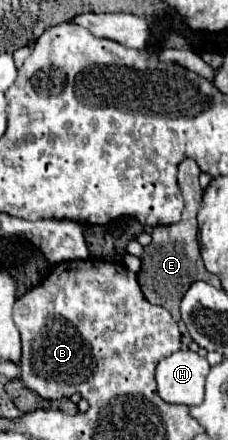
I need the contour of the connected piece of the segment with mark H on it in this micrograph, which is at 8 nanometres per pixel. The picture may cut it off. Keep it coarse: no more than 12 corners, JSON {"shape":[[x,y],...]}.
{"shape":[[176,351],[156,367],[166,403],[200,405],[206,357]]}

